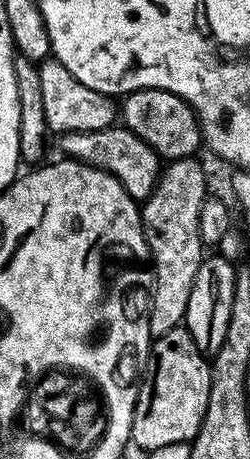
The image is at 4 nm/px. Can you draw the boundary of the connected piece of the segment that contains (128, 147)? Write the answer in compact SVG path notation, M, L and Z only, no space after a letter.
M113 123L108 128L98 131L62 133L59 134L58 141L60 141L61 151L64 152L61 154L65 158L111 173L112 177L118 179L118 183L122 183L124 190L138 203L148 200L152 188L156 186L156 181L160 178L162 158L149 145L142 143L138 135L125 129L123 124Z

